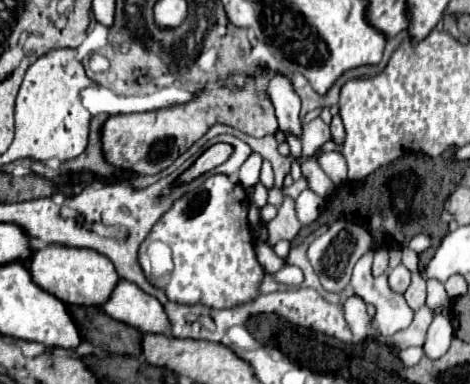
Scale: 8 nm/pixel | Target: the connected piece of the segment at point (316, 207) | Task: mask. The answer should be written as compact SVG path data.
M305 189L305 191L297 197L295 205L297 205L295 209L297 209L299 221L301 221L303 225L309 225L309 223L313 223L313 221L317 219L317 215L319 215L319 211L321 211L321 205L323 205L323 199L321 199L317 193L313 193L311 189Z

